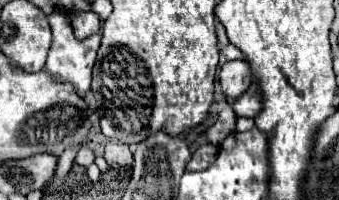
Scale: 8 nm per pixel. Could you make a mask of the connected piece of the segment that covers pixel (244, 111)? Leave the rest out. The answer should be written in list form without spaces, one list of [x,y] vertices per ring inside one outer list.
[[[245,91],[231,103],[231,107],[237,117],[255,117],[261,109],[261,95],[257,95],[257,91]]]

